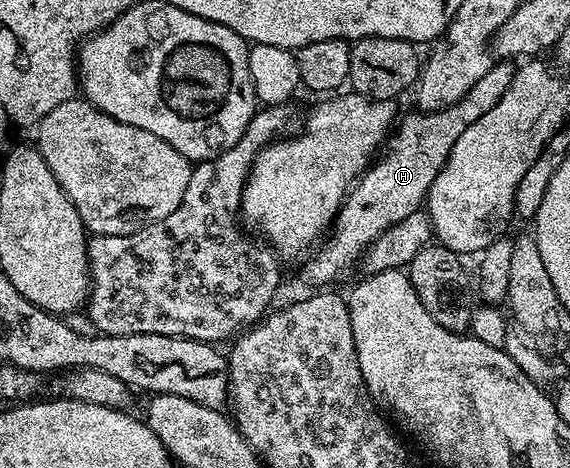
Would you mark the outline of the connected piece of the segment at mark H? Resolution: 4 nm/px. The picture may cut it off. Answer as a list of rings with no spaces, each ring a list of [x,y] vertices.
[[[492,62],[489,73],[485,73],[485,77],[481,77],[477,85],[473,85],[473,89],[461,97],[461,101],[440,111],[415,109],[412,115],[404,119],[402,116],[398,120],[377,161],[372,162],[348,191],[329,234],[322,240],[318,250],[306,260],[309,282],[316,283],[314,286],[319,289],[334,284],[331,283],[334,279],[341,278],[354,263],[356,266],[362,260],[367,246],[381,237],[385,229],[405,221],[424,206],[427,191],[449,157],[453,145],[457,145],[457,137],[461,137],[461,133],[465,133],[473,121],[481,121],[481,117],[485,117],[485,113],[489,113],[489,109],[493,109],[501,97],[505,97],[516,70],[514,62]]]

